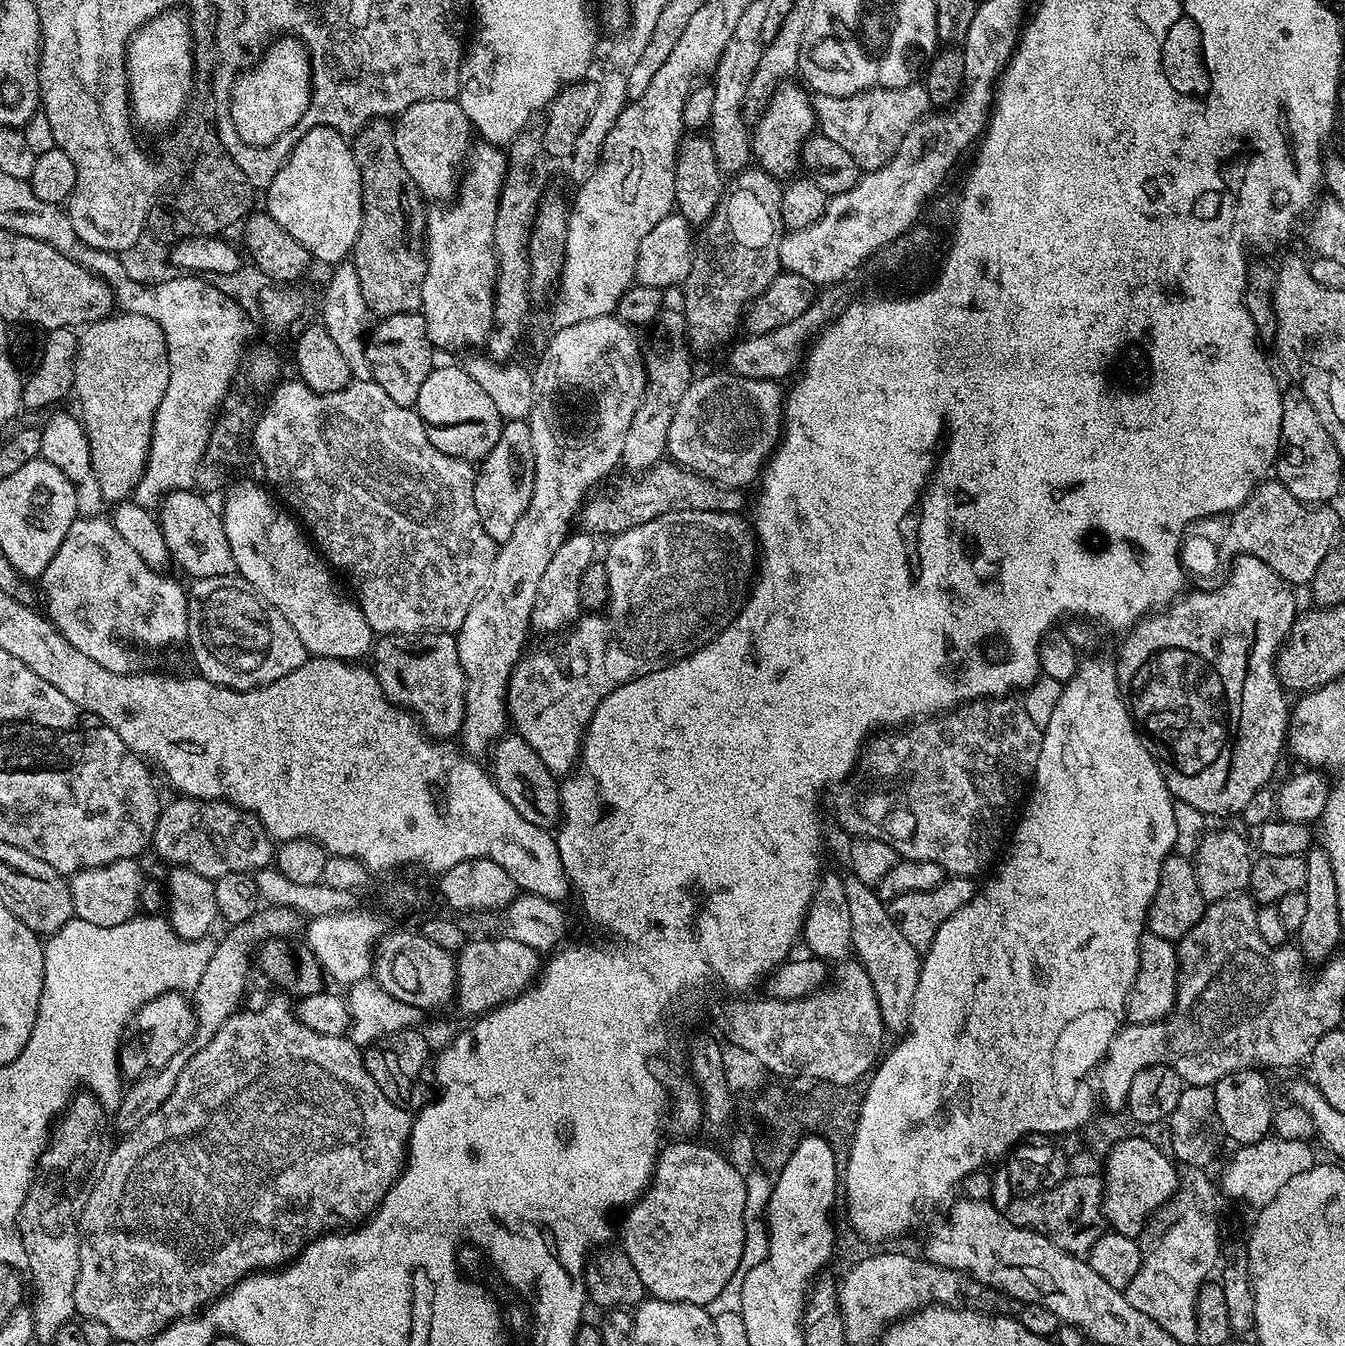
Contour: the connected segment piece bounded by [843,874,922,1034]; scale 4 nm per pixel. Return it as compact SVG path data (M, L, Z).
M851 874L845 875L843 882L850 908L851 951L864 965L866 974L870 974L885 1029L889 1033L903 1033L908 1026L914 990L918 990L921 953L916 952L906 938L902 938L898 926L894 926L894 918L890 918L887 903L877 896L875 887L863 884Z

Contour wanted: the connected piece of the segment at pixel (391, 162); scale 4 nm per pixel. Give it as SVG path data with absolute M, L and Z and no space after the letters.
M369 121L355 133L351 145L362 182L362 226L350 262L358 270L362 298L366 298L369 313L377 312L380 318L399 312L420 312L422 282L428 265L424 259L426 204L410 174L406 174L402 158L398 158L393 121Z

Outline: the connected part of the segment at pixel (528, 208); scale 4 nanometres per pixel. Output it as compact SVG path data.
M529 126L519 132L506 148L508 158L505 184L499 196L499 206L495 216L495 248L497 257L497 278L493 295L493 328L488 332L484 350L495 362L509 363L515 356L516 348L526 328L526 316L530 302L526 292L530 289L531 268L527 256L531 223L535 219L547 189L548 164L550 158L545 150L543 131Z

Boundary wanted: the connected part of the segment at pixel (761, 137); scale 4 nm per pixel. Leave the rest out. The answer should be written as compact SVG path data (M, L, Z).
M785 82L763 105L760 122L751 129L752 155L755 163L774 178L792 178L802 164L804 143L817 131L816 105L803 83Z

